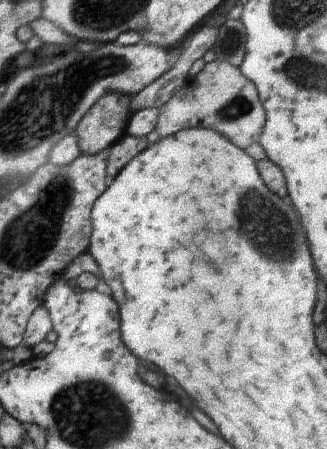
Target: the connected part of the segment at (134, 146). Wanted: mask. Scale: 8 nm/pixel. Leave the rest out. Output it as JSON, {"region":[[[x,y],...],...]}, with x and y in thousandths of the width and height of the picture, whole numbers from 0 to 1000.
{"region":[[[379,298],[333,330],[324,359],[324,390],[349,399],[401,354],[456,325],[443,303],[431,307]]]}

